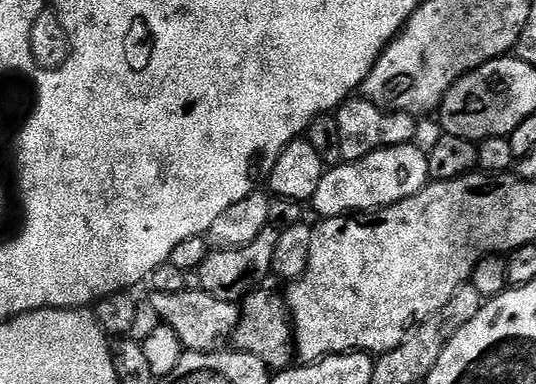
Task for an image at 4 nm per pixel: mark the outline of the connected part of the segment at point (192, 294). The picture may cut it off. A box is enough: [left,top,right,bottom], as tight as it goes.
[147,287,242,353]

